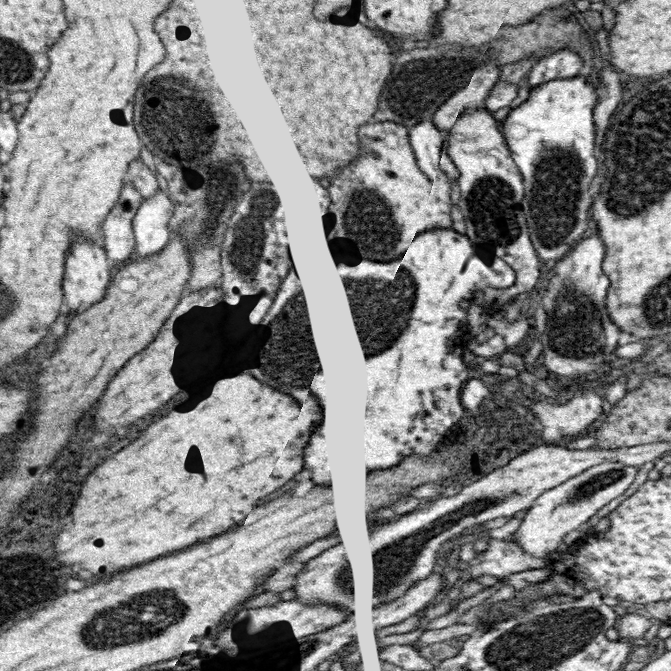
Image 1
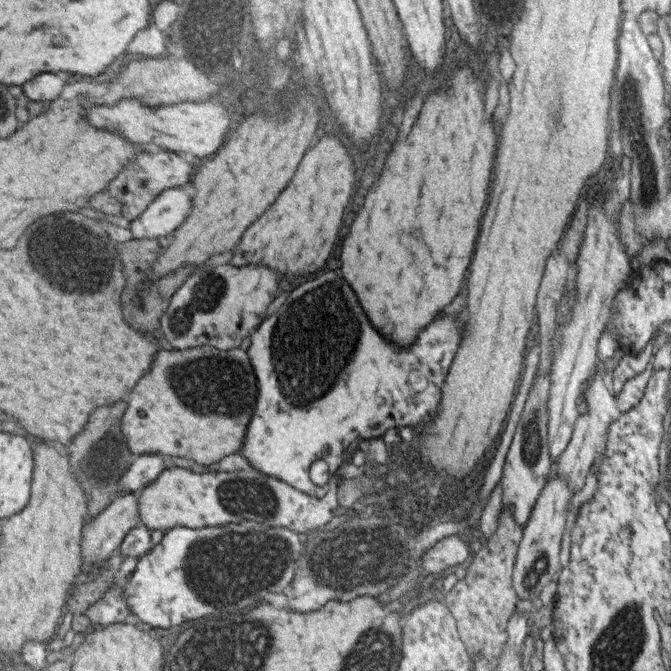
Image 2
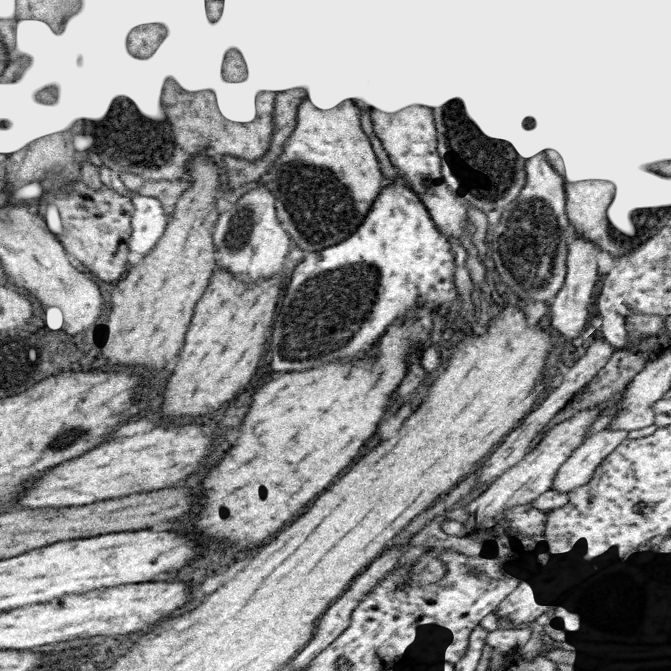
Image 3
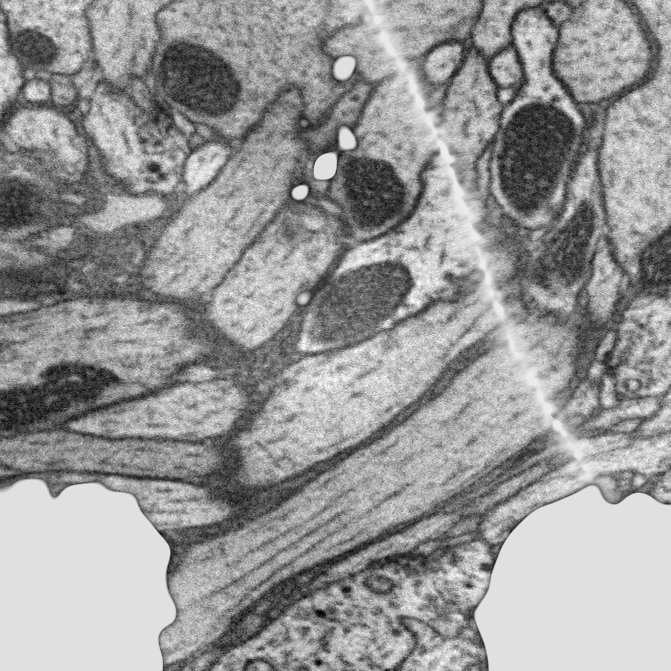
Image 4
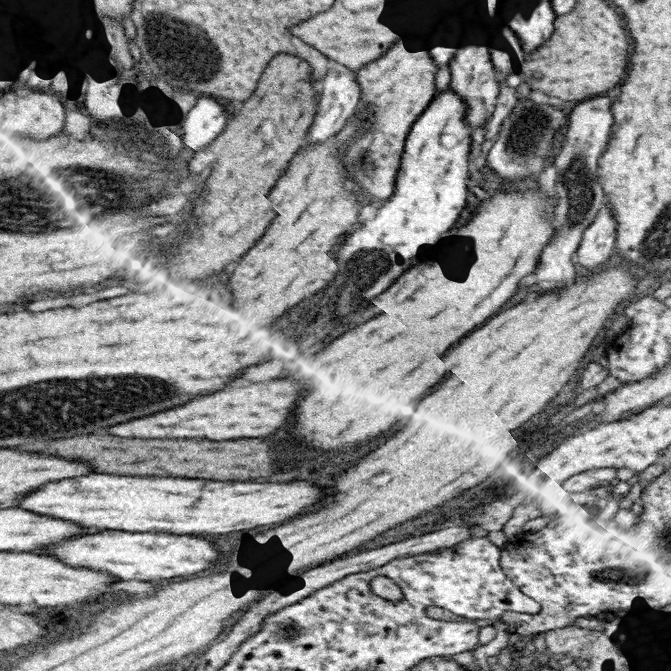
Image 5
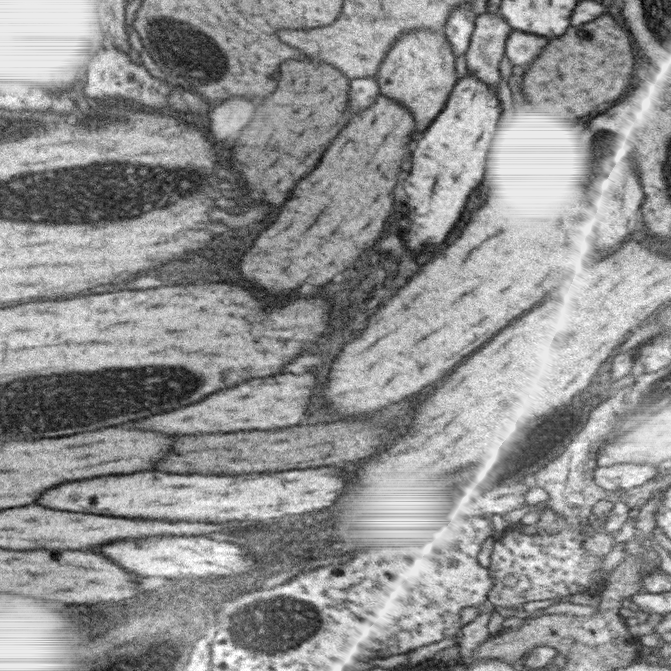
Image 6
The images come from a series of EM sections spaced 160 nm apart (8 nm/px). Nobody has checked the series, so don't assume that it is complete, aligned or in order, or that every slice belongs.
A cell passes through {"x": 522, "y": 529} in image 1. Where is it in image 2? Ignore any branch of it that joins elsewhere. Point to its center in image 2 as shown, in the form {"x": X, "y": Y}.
{"x": 538, "y": 556}

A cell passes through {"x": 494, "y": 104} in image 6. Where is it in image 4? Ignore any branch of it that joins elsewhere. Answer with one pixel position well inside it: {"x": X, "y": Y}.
{"x": 427, "y": 256}

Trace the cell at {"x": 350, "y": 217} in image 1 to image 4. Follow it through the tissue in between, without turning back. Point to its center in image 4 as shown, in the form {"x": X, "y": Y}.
{"x": 376, "y": 181}

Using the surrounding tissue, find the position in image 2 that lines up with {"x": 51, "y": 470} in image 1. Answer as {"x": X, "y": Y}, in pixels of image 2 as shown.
{"x": 395, "y": 47}

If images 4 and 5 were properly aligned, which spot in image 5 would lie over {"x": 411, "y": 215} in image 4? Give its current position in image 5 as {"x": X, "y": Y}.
{"x": 396, "y": 199}

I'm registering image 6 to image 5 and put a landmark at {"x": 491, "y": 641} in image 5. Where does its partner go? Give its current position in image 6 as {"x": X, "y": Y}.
{"x": 482, "y": 627}

